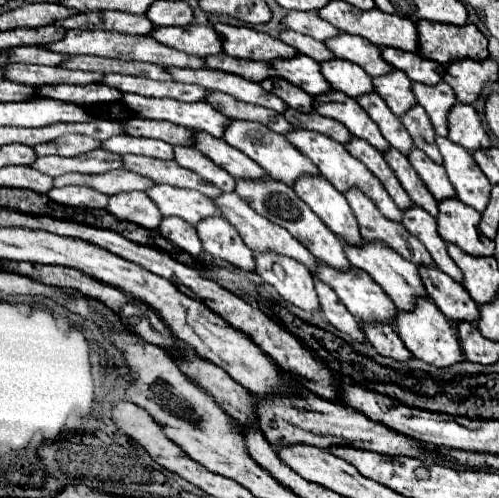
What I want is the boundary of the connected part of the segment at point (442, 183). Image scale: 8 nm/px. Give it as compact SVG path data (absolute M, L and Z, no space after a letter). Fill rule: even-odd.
M413 147L407 153L409 163L413 165L413 169L417 171L417 175L423 179L423 183L427 185L427 189L433 193L433 197L437 201L447 199L447 197L455 197L453 185L449 183L443 165L437 165L435 161L431 161L423 151L419 151L417 147Z

